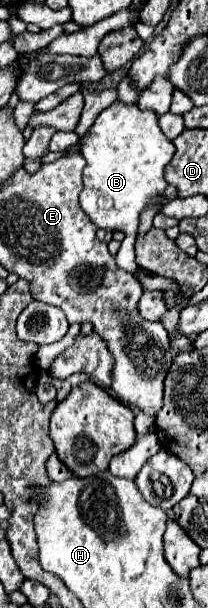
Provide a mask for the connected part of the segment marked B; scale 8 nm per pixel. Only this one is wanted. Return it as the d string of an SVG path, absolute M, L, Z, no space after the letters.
M118 101L96 117L94 125L88 129L82 141L86 167L80 205L94 225L108 231L124 231L126 237L115 261L118 268L134 274L138 269L134 243L140 215L144 209L158 207L162 203L164 191L168 187L164 181L164 169L172 161L176 147L160 131L156 113L142 111L138 105L124 105Z

